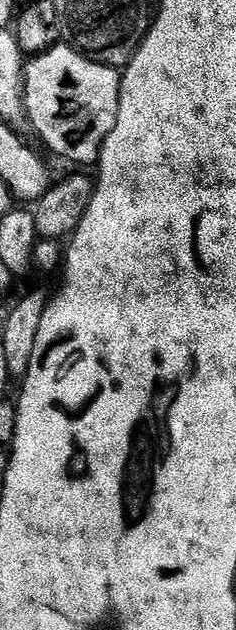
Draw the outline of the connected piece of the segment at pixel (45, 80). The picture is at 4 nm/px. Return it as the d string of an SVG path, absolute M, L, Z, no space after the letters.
M58 43L48 53L38 53L25 67L25 116L33 124L41 141L53 153L74 161L77 165L98 164L101 148L111 131L117 126L119 99L121 98L121 73L109 65L100 65L84 57L65 43Z

